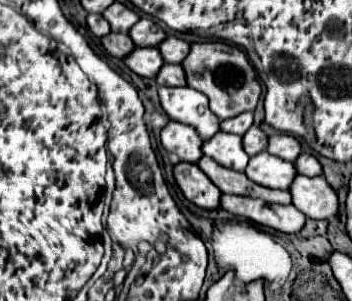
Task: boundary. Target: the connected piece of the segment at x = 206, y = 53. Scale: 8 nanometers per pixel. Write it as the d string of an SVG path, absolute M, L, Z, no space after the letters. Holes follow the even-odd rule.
M225 41L193 43L191 51L183 59L181 67L185 71L187 85L201 91L209 99L209 107L219 119L229 119L229 117L235 117L243 111L255 109L259 95L261 95L261 85L259 85L259 79L257 79L253 65L249 63L247 55L239 47L225 43ZM195 73L199 73L201 77L197 79Z

